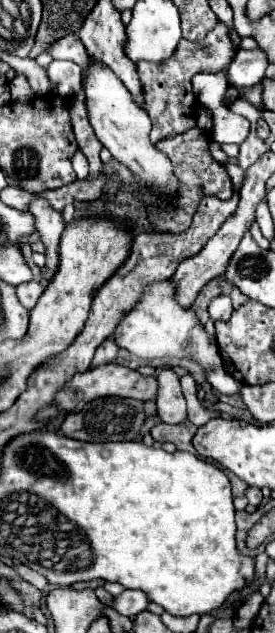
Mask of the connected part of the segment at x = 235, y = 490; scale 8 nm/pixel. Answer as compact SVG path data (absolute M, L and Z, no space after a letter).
M223 470L223 472L226 474L226 476L228 476L230 484L232 484L232 496L234 496L234 498L242 498L242 496L246 494L246 488L248 488L248 486L246 486L246 484L244 484L244 482L242 482L238 476L230 474L228 470Z

